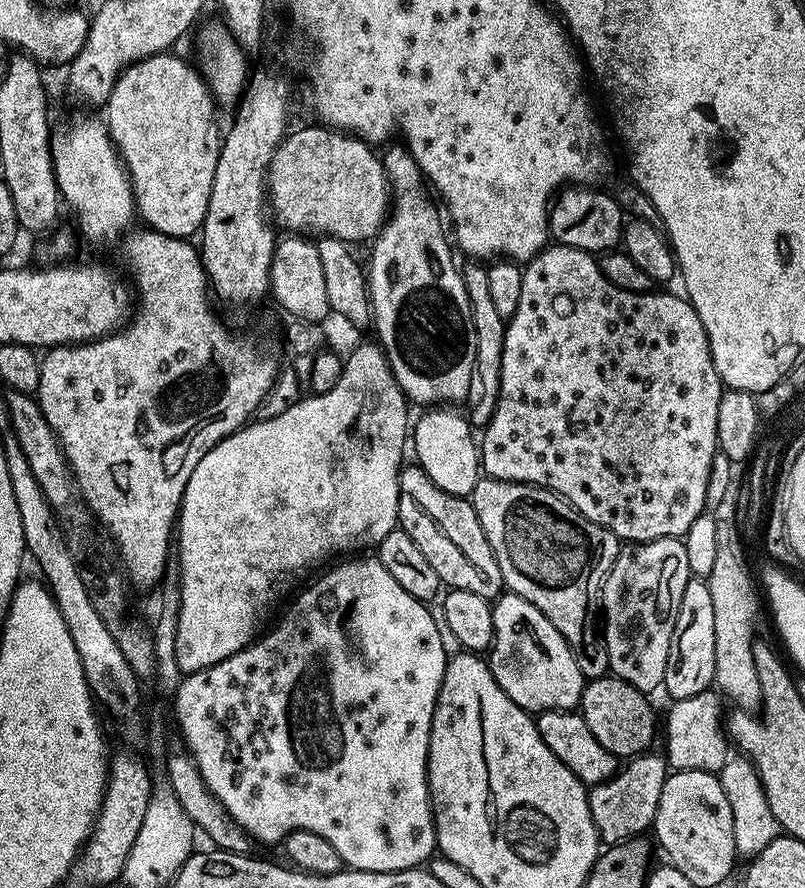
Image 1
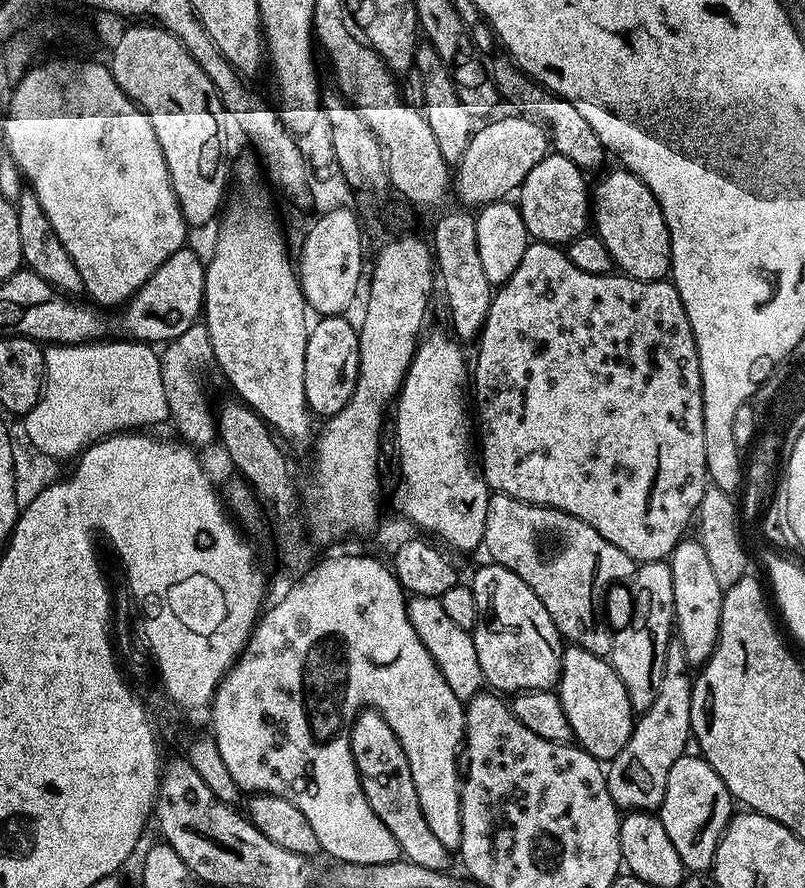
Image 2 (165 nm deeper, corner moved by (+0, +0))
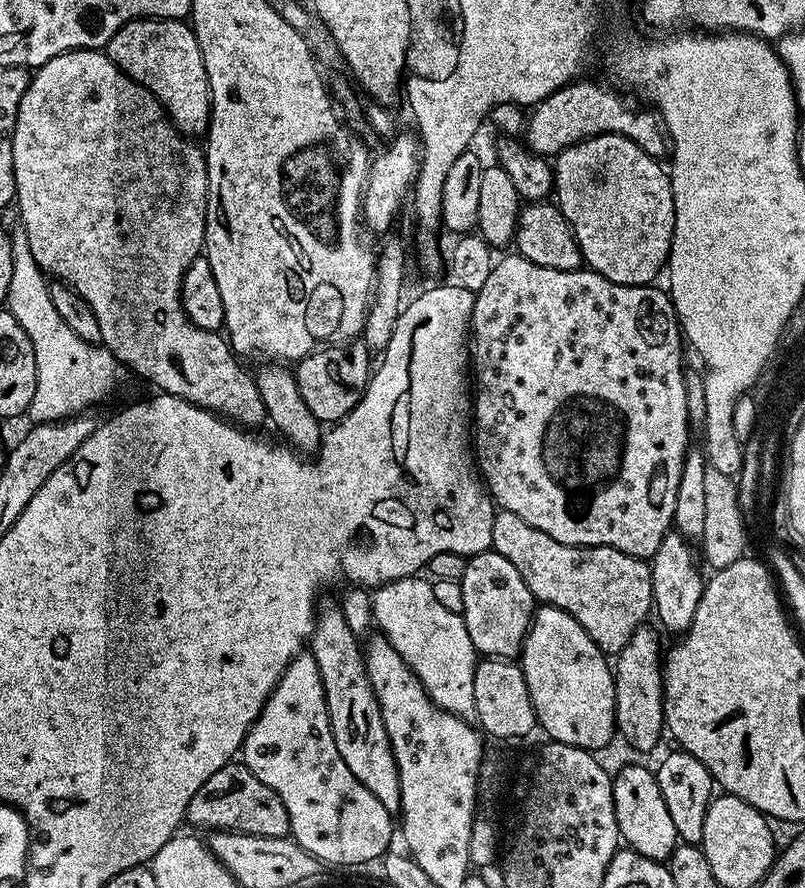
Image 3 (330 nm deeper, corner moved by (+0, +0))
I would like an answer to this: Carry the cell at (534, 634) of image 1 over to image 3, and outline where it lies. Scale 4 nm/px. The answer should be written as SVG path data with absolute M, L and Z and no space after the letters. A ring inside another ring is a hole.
M489 550L477 552L468 560L466 574L462 574L459 583L464 607L462 615L477 653L484 658L519 657L534 615L534 597L522 574L518 574L502 554Z

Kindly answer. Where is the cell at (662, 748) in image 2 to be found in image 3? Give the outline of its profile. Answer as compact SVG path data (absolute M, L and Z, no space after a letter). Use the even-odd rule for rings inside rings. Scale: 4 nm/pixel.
M670 530L664 536L658 550L650 558L654 616L660 619L659 627L665 633L668 631L683 634L688 631L690 622L694 622L694 613L698 610L698 602L704 593L704 576L700 574L694 558L696 552L692 548L693 545L683 535L675 530Z

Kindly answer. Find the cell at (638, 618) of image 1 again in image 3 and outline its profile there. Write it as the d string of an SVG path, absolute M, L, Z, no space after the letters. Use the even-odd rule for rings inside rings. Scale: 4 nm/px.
M641 626L622 646L614 660L616 678L616 731L632 748L652 752L666 732L664 723L664 670L662 667L661 633L655 627Z

